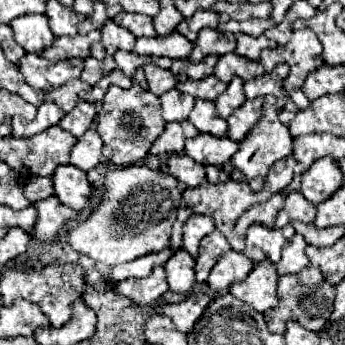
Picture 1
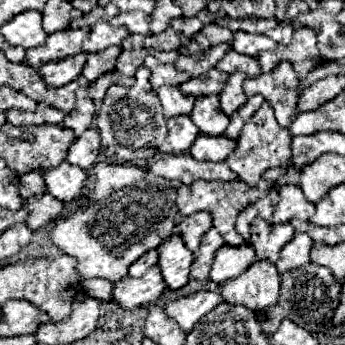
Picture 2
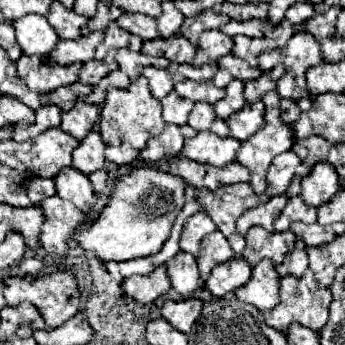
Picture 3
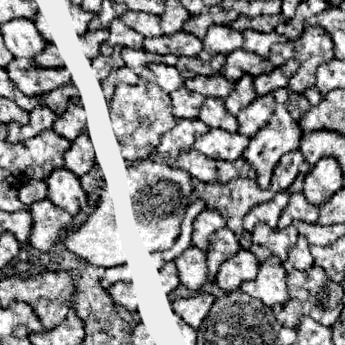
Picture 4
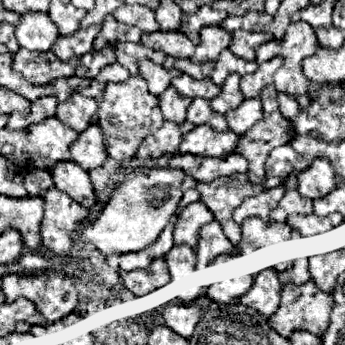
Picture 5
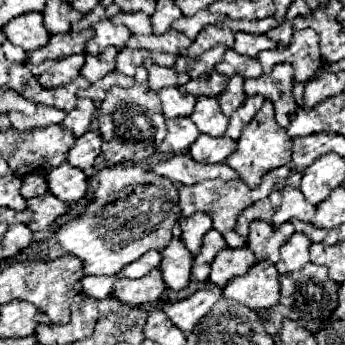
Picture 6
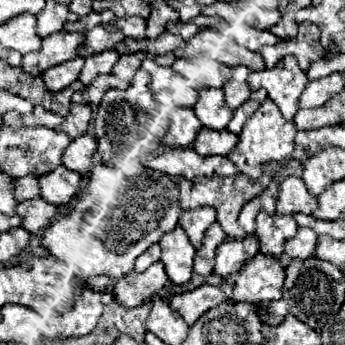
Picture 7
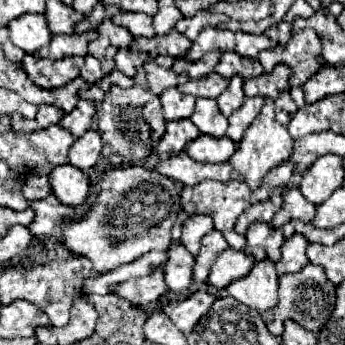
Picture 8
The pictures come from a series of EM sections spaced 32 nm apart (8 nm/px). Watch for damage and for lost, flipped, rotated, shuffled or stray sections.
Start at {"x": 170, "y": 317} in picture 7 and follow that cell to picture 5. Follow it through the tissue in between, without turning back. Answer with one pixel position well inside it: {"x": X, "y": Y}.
{"x": 164, "y": 341}

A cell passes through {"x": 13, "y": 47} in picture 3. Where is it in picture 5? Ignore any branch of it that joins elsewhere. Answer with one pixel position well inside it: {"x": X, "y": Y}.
{"x": 3, "y": 33}

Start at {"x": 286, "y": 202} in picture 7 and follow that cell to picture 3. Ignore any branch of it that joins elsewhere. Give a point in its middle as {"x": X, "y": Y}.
{"x": 296, "y": 211}

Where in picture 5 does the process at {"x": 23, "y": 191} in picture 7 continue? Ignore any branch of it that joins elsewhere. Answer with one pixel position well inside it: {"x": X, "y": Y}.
{"x": 37, "y": 183}

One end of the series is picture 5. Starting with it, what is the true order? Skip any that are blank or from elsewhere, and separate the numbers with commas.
5, 3, 4, 1, 8, 6, 2, 7

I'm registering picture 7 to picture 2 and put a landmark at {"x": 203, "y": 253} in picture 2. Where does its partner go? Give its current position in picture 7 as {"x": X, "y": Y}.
{"x": 206, "y": 248}

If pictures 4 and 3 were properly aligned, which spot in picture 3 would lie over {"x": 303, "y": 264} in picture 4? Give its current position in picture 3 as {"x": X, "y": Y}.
{"x": 297, "y": 267}

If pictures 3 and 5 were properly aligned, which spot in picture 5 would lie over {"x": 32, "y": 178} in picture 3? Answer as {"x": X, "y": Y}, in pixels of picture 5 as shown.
{"x": 28, "y": 167}

